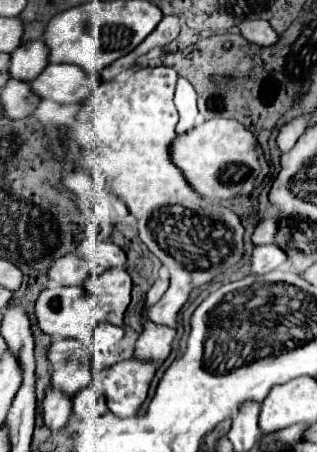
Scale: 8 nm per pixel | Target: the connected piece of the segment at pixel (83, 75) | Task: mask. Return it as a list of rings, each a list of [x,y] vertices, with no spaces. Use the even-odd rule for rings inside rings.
[[[49,64],[33,82],[31,88],[41,98],[55,100],[59,104],[83,104],[99,78],[73,64]]]

